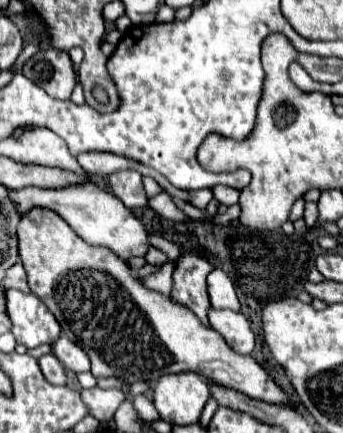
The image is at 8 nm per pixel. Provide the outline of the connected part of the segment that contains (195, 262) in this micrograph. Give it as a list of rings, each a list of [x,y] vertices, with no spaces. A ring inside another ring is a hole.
[[[182,253],[182,257],[176,261],[174,271],[174,291],[172,299],[174,303],[182,303],[184,307],[190,307],[202,323],[208,325],[206,313],[210,309],[210,297],[206,291],[206,275],[212,271],[212,263],[208,263],[204,257],[196,253]]]

